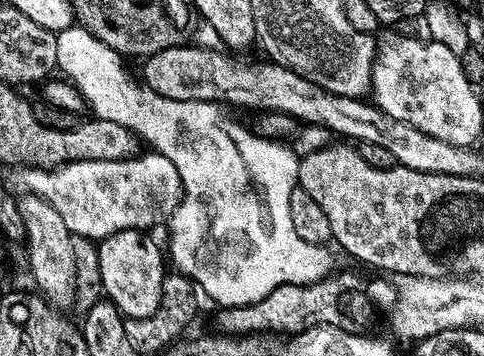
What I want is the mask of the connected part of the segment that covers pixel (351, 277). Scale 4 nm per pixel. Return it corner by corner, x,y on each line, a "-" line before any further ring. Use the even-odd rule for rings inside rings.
340,272
327,275
312,285
281,285
256,304
221,307
217,312
215,326
221,333
251,334
270,333
279,336
293,336
308,328
332,324
340,320
342,302
356,291
364,290
363,278
356,272

